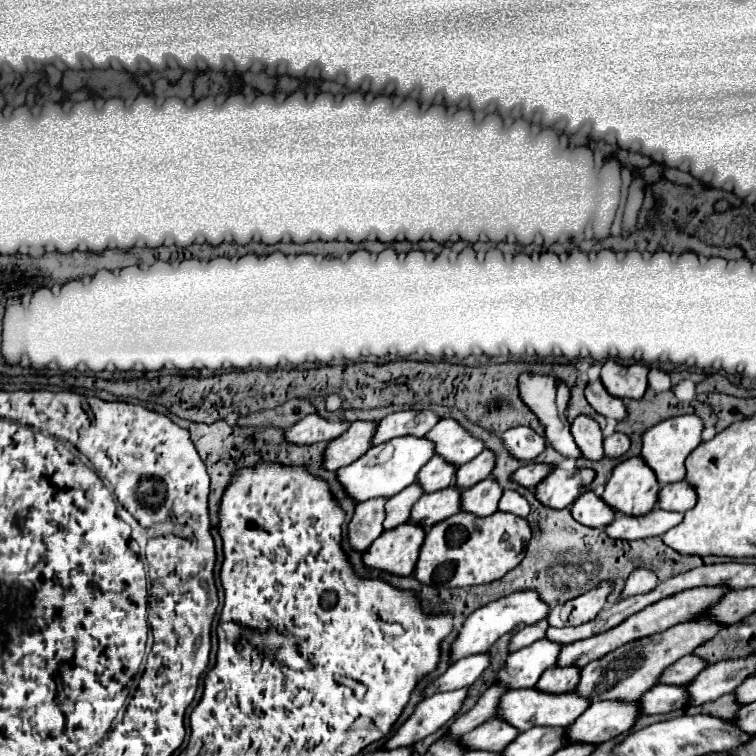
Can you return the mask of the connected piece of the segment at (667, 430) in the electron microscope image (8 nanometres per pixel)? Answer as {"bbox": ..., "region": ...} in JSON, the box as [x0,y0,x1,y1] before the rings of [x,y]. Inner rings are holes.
{"bbox":[640,414,704,486],"region":[[[686,414],[686,416],[668,418],[668,420],[652,426],[652,428],[648,428],[644,432],[644,436],[642,436],[644,446],[642,446],[642,454],[640,456],[656,472],[656,478],[658,478],[660,486],[684,480],[684,476],[686,476],[684,460],[702,442],[702,430],[704,430],[702,418],[696,416],[696,414]]]}

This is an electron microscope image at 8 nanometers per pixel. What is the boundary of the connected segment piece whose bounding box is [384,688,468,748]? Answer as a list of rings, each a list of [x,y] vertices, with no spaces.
[[[458,688],[452,692],[438,692],[430,698],[424,698],[416,706],[414,714],[384,744],[384,748],[410,746],[410,744],[434,734],[438,728],[442,728],[446,722],[450,722],[460,712],[466,694],[468,694],[468,688]]]

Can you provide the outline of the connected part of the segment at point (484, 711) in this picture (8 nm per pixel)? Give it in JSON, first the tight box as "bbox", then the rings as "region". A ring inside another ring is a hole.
{"bbox":[450,684,508,736],"region":[[[492,684],[476,702],[476,706],[472,710],[468,710],[466,714],[462,714],[458,720],[454,720],[454,724],[450,726],[450,734],[452,736],[464,736],[468,734],[472,728],[480,726],[482,722],[490,720],[496,716],[498,708],[500,708],[500,696],[508,692],[508,688],[502,688],[502,684]]]}

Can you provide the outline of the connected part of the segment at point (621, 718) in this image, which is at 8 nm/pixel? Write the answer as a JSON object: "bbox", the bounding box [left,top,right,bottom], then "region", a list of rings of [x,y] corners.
{"bbox":[568,700,642,744],"region":[[[616,700],[590,704],[588,710],[568,726],[568,738],[570,742],[588,744],[602,744],[612,740],[636,724],[636,720],[642,716],[638,708],[640,702],[634,700],[632,704],[616,704]]]}

